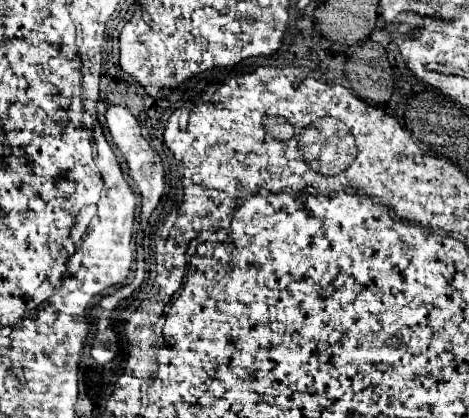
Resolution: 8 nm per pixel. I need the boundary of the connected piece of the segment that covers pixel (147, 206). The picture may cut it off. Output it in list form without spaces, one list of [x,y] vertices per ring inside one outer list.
[[[109,106],[109,110],[105,112],[107,118],[107,128],[109,134],[113,138],[113,142],[117,144],[117,148],[121,150],[121,154],[125,156],[127,164],[129,164],[129,174],[141,194],[141,226],[147,224],[147,218],[151,216],[151,212],[155,210],[155,206],[159,204],[163,190],[165,190],[165,168],[163,168],[163,160],[161,156],[149,146],[149,142],[141,136],[141,128],[139,128],[139,120],[131,114],[131,110],[127,106]]]

